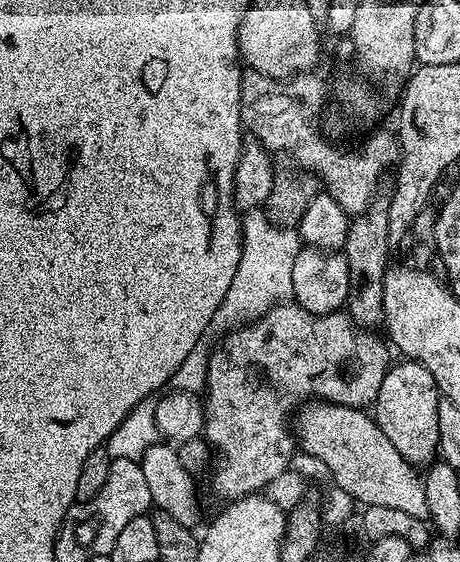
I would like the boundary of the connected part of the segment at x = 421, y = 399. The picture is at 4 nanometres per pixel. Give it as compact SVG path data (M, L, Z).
M402 359L398 365L391 364L384 375L384 383L380 383L380 391L376 395L372 406L372 416L374 422L388 435L388 440L392 442L392 447L400 451L400 455L409 465L415 467L426 467L438 457L438 440L440 439L440 422L437 421L438 403L440 394L436 387L436 379L418 361Z

